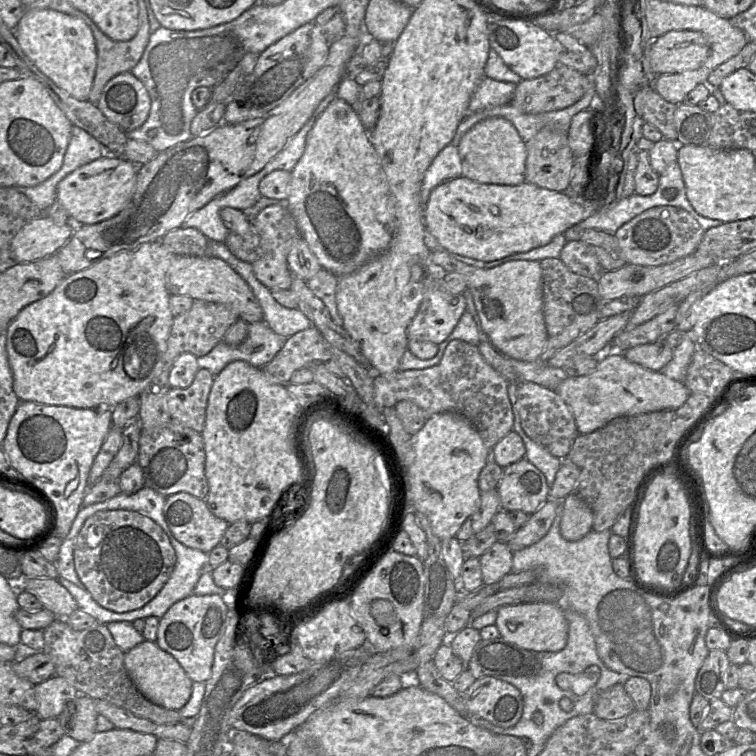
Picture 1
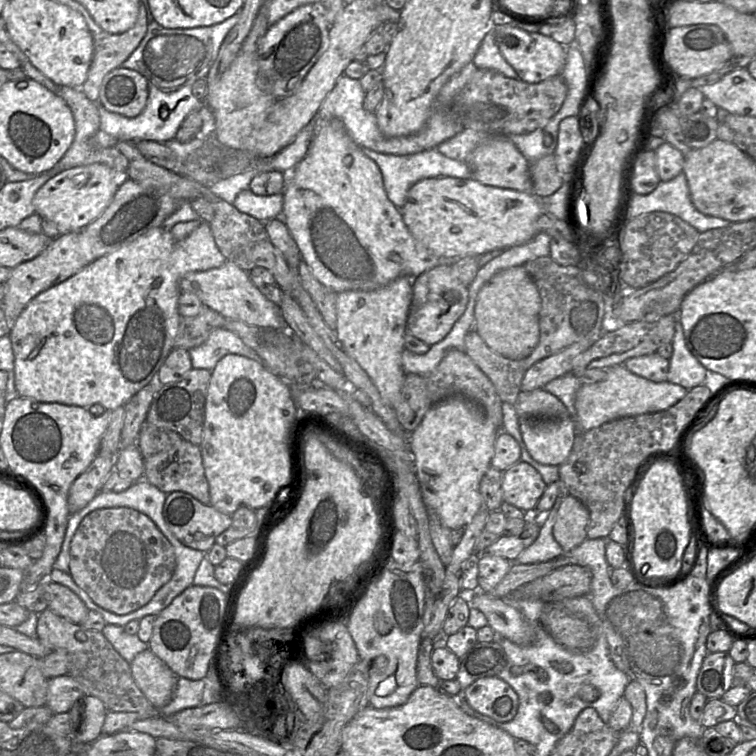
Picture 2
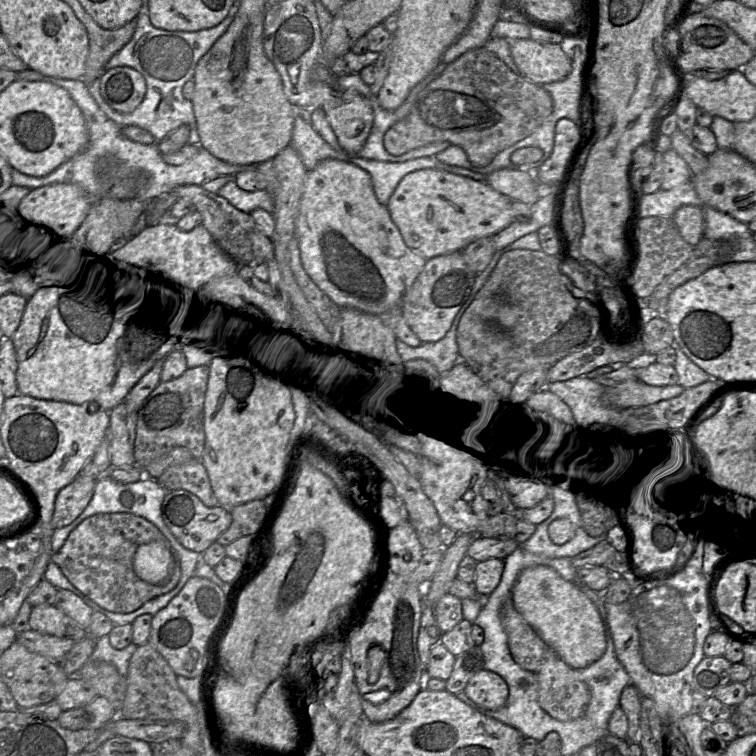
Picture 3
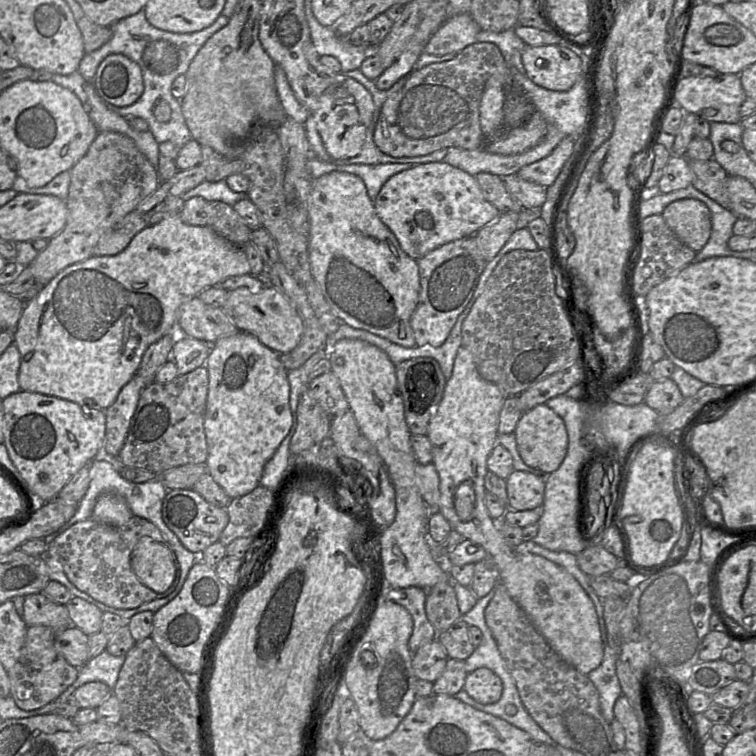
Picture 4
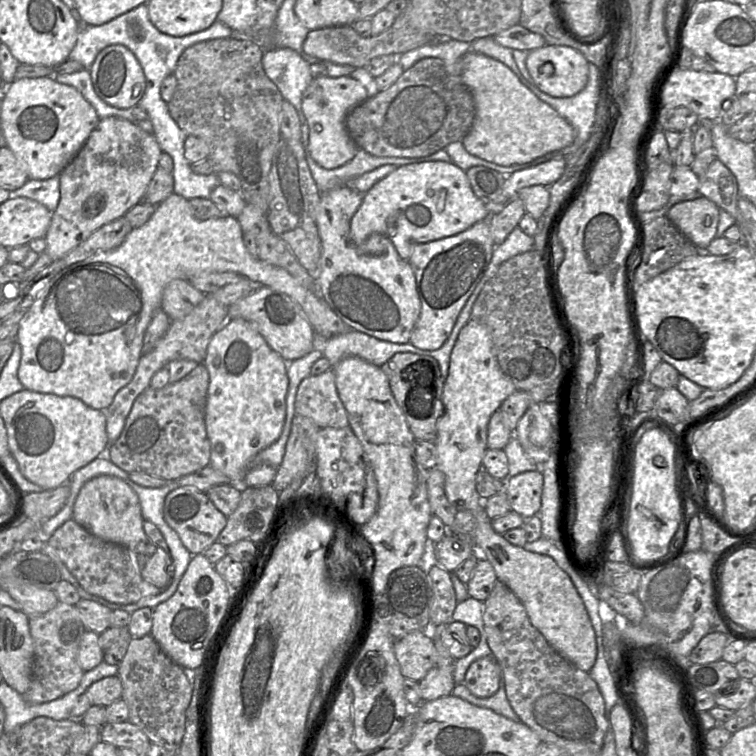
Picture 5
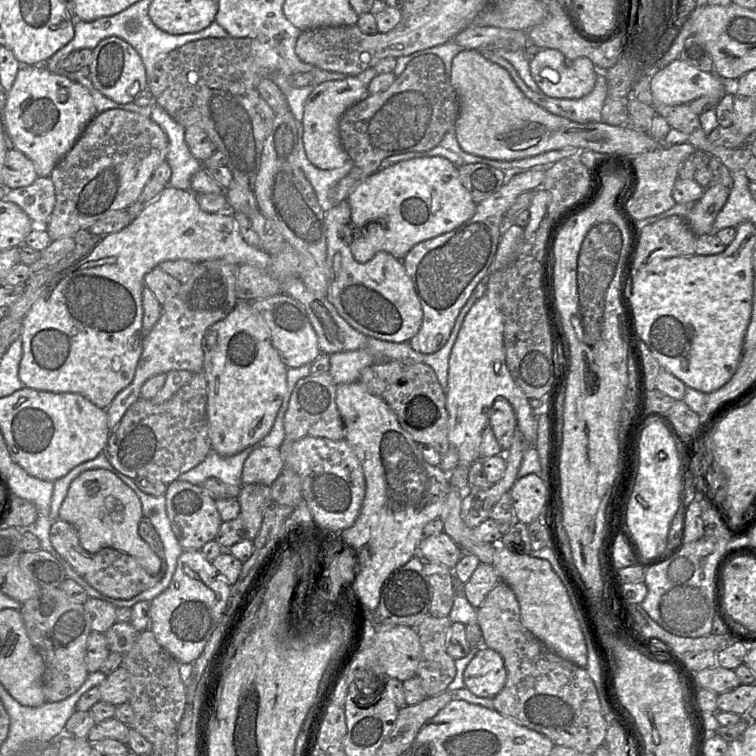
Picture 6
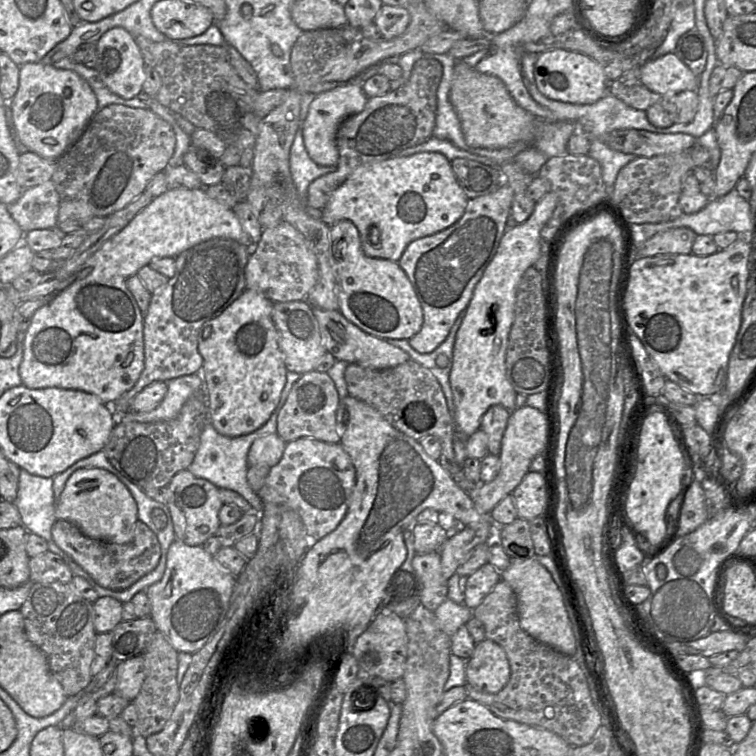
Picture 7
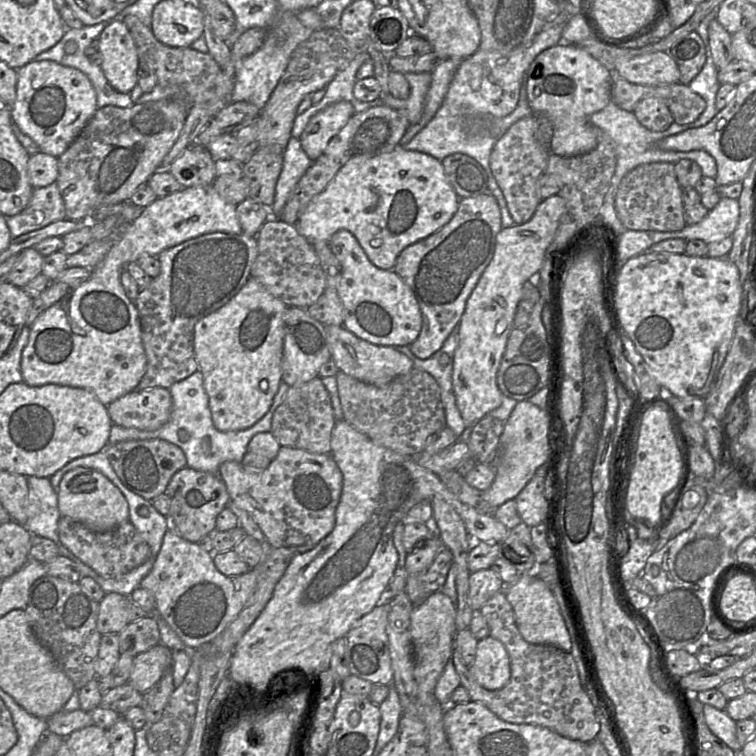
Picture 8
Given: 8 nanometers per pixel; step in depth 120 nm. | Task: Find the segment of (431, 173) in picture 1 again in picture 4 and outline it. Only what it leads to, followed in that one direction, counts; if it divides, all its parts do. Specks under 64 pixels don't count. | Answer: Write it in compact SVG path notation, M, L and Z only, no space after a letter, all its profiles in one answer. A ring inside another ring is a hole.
M337 164L337 171L360 177L365 183L369 198L374 201L382 186L393 175L421 164Z

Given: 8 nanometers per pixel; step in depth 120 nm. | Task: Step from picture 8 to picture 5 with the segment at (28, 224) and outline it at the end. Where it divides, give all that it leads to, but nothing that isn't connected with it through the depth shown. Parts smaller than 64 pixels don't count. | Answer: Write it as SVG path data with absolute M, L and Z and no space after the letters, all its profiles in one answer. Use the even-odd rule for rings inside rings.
M54 176L46 180L29 179L21 188L10 192L11 197L35 200L53 213L60 199L59 177Z

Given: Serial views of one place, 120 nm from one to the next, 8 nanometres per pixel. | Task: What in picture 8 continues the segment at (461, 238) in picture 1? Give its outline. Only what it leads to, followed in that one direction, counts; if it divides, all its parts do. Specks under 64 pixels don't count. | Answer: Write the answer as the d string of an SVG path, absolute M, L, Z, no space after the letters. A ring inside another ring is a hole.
M397 145L392 150L375 156L355 156L338 171L328 186L306 206L296 225L297 230L311 243L329 242L338 230L351 232L368 259L378 268L393 270L400 252L446 225L456 213L460 198L445 175L440 160L415 150Z

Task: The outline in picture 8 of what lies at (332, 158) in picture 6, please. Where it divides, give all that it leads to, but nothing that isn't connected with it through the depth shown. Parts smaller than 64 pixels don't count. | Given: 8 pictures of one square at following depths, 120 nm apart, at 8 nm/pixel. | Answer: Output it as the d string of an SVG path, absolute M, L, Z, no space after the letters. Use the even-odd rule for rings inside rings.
M341 100L320 110L310 119L300 136L300 142L312 161L324 152L329 141L355 113L350 102Z

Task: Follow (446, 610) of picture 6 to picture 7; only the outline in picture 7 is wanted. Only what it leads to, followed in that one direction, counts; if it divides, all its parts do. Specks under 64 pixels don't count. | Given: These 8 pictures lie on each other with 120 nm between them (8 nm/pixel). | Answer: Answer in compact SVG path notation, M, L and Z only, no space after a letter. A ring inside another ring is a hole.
M439 552L416 554L412 566L422 584L421 605L434 612L446 599L448 580L442 574Z

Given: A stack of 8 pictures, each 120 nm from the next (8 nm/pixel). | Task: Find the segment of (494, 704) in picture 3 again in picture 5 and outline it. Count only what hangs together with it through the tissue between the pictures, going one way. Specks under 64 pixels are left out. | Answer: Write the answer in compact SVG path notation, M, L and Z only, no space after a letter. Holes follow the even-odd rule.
M494 656L482 657L471 663L463 684L478 698L489 698L500 688L502 669Z

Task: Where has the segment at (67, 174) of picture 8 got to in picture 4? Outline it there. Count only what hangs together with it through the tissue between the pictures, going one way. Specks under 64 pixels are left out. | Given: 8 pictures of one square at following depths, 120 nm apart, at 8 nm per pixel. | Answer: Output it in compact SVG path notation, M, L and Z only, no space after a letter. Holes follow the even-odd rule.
M98 132L87 153L69 171L65 227L49 239L47 247L26 266L30 268L37 285L46 285L68 266L92 257L99 238L160 185L157 171L134 141L117 132Z

